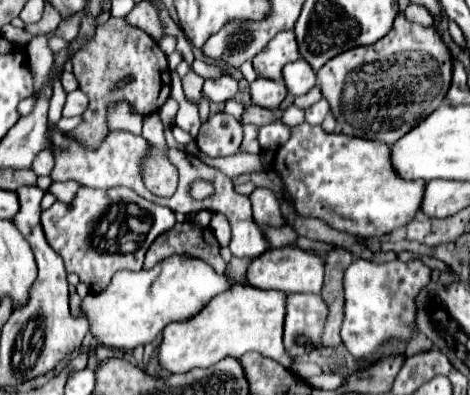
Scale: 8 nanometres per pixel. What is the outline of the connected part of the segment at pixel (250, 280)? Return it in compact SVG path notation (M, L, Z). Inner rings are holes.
M300 247L270 249L266 255L250 261L246 271L246 283L256 289L274 289L284 293L320 293L324 281L324 259L312 251Z

